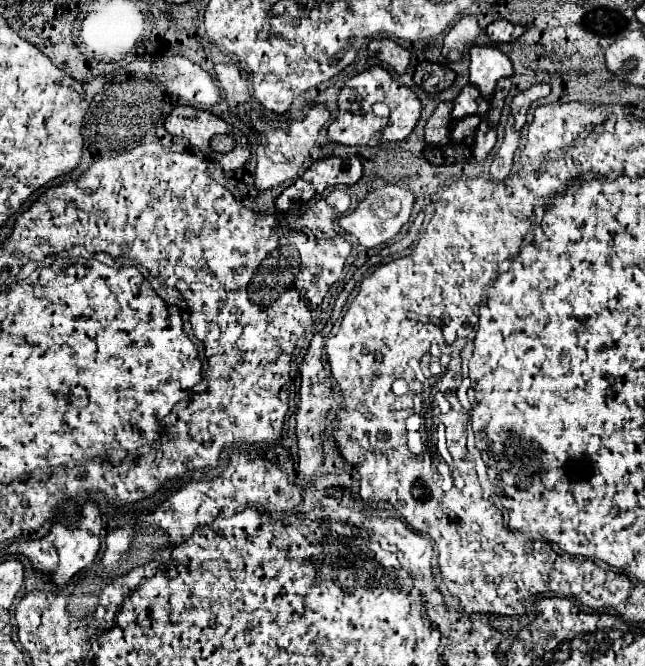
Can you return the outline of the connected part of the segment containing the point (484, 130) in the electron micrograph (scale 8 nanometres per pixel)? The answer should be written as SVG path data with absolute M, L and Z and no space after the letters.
M483 119L477 127L477 133L475 133L475 145L473 145L473 159L481 161L489 155L489 151L493 149L497 141L497 133L493 127L489 127L489 123Z

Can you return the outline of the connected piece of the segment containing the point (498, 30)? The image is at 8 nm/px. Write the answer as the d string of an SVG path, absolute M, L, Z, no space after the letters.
M499 19L499 21L493 21L491 25L487 25L485 33L493 43L511 43L511 41L519 39L525 33L525 29L521 25L513 25L509 21Z

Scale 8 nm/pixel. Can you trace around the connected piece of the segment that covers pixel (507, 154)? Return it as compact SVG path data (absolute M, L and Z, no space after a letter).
M509 117L507 127L505 127L505 135L503 135L503 143L491 163L493 179L503 181L507 177L507 173L511 171L511 161L513 161L513 153L517 149L517 143L519 143L519 133L513 129L513 117Z

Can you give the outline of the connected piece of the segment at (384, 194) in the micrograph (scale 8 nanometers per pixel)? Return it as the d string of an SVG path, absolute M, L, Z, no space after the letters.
M385 185L381 189L375 189L373 193L369 193L353 213L341 217L339 225L351 233L357 243L361 247L377 247L389 239L393 239L401 227L409 221L409 215L411 215L411 207L415 203L415 197L409 189L403 189L403 187L397 187L397 185Z

